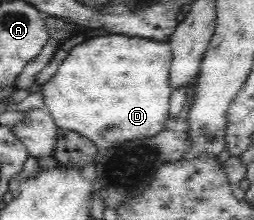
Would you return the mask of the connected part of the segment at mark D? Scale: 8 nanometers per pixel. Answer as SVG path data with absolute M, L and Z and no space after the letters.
M126 34L96 36L96 39L90 38L90 41L86 41L86 43L82 43L82 45L78 45L78 47L72 49L70 57L62 63L62 67L59 67L60 71L44 85L44 89L42 89L42 93L44 93L43 101L46 103L48 112L52 114L53 121L59 129L63 128L79 133L80 136L92 141L101 152L132 139L155 137L164 129L171 126L170 103L168 100L170 99L170 95L172 95L172 84L168 83L168 73L172 58L173 53L169 42L154 41L141 37L128 37Z

